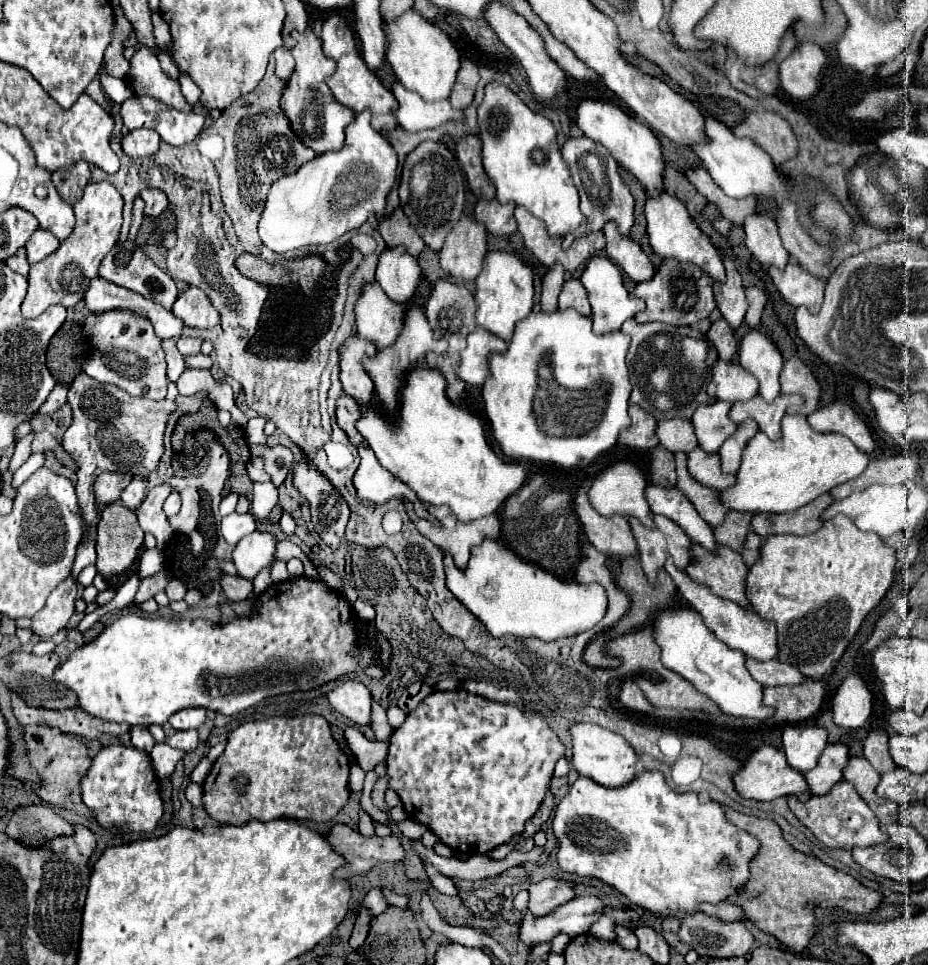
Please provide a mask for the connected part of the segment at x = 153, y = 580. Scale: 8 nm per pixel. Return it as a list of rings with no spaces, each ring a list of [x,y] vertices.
[[[159,570],[157,574],[143,578],[143,580],[141,580],[141,586],[139,586],[139,590],[137,590],[137,594],[135,594],[135,600],[133,600],[133,602],[135,602],[135,604],[141,604],[141,602],[145,602],[145,600],[153,598],[157,592],[165,590],[167,582],[169,582],[169,574],[167,574],[167,570]]]

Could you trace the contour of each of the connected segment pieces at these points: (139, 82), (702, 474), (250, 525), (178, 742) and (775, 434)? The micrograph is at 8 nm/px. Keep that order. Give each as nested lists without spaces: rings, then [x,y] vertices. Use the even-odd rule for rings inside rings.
[[[141,46],[131,58],[131,70],[127,74],[127,82],[139,96],[151,96],[181,112],[193,112],[193,106],[187,104],[187,100],[179,90],[179,82],[163,74],[157,56],[145,46]]]
[[[695,448],[687,456],[687,460],[689,460],[689,472],[691,472],[691,476],[695,476],[697,482],[703,482],[705,486],[711,486],[717,492],[727,490],[727,488],[731,488],[735,484],[733,474],[723,474],[721,472],[719,456],[703,454],[701,448]]]
[[[233,512],[221,520],[221,534],[231,546],[235,546],[243,536],[251,534],[253,530],[255,530],[255,518],[249,512],[247,514]]]
[[[187,730],[187,732],[175,732],[173,738],[165,738],[169,746],[175,746],[183,752],[193,752],[199,744],[199,732],[197,730]]]
[[[759,394],[751,398],[749,402],[737,402],[729,410],[729,418],[735,424],[743,424],[745,420],[755,420],[759,424],[759,430],[765,432],[771,440],[781,438],[781,418],[785,416],[785,410],[791,400],[801,400],[801,396],[783,396],[779,394],[771,404],[767,404]]]

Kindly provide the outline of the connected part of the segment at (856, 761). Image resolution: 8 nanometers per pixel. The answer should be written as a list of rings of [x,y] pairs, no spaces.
[[[849,758],[849,766],[843,772],[845,780],[855,786],[855,790],[871,802],[875,798],[875,786],[879,784],[879,774],[873,770],[873,766],[865,758]]]

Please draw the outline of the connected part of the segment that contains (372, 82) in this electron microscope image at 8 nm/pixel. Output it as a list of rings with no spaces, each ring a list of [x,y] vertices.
[[[337,14],[329,16],[329,18],[325,20],[325,24],[323,24],[323,36],[321,36],[321,40],[323,40],[323,52],[325,52],[325,56],[337,62],[337,70],[335,70],[335,74],[327,80],[327,86],[331,88],[333,96],[335,96],[335,100],[337,100],[339,104],[351,108],[355,114],[363,112],[365,108],[371,108],[369,102],[377,102],[377,100],[379,100],[379,102],[391,102],[391,108],[395,110],[395,100],[393,100],[393,96],[391,96],[391,94],[387,92],[387,88],[379,82],[379,78],[365,66],[365,62],[363,62],[363,58],[361,58],[361,54],[359,54],[359,50],[357,50],[357,46],[355,46],[353,30],[349,28],[349,24],[347,24],[345,18],[341,18],[341,16],[337,16]]]

